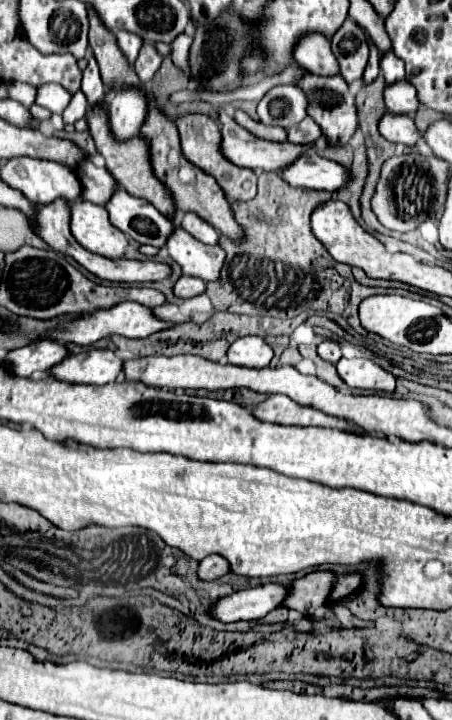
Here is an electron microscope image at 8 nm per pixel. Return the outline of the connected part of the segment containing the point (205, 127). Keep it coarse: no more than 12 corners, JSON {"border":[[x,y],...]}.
{"border":[[205,114],[177,120],[185,158],[229,200],[251,200],[257,174],[223,158],[221,130]]}

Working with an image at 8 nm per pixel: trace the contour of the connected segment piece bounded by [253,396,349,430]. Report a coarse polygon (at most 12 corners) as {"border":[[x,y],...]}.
{"border":[[269,396],[253,414],[263,422],[349,430],[345,420]]}

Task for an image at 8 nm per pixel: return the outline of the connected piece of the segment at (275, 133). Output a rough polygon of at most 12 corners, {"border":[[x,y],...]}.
{"border":[[237,110],[235,120],[263,140],[285,142],[285,128],[265,126]]}

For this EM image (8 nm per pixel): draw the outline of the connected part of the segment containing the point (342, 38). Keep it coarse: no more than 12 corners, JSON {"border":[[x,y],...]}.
{"border":[[347,18],[331,48],[347,82],[361,78],[369,58],[367,34]]}

